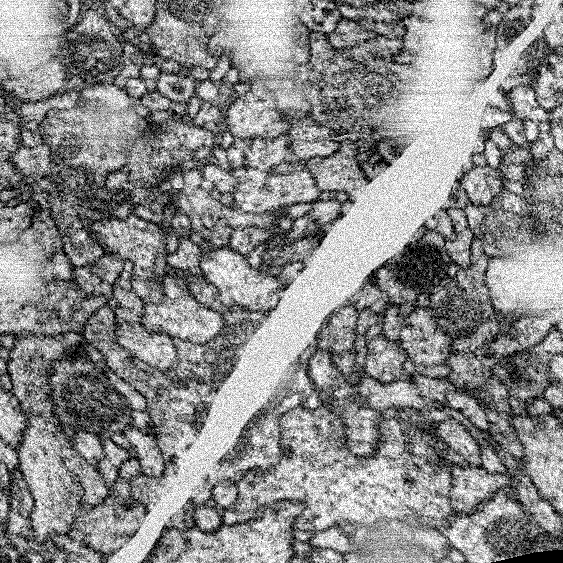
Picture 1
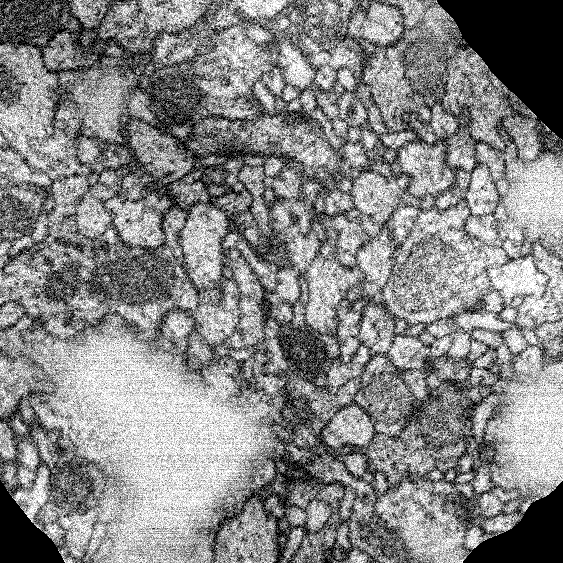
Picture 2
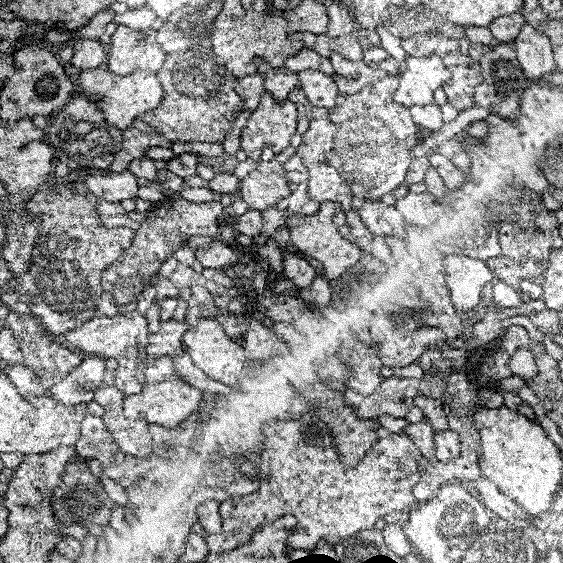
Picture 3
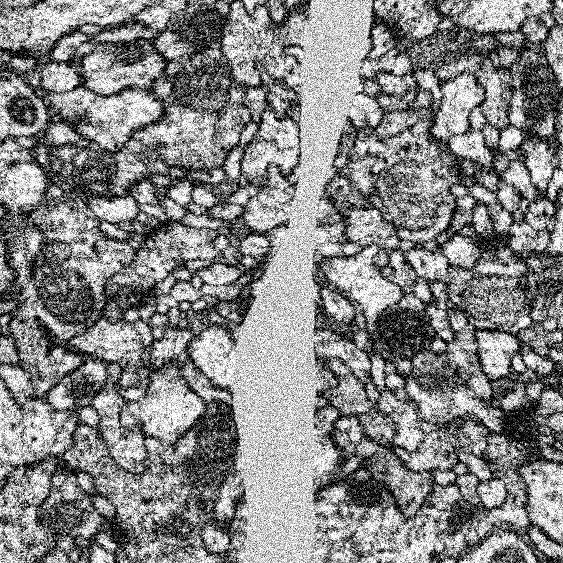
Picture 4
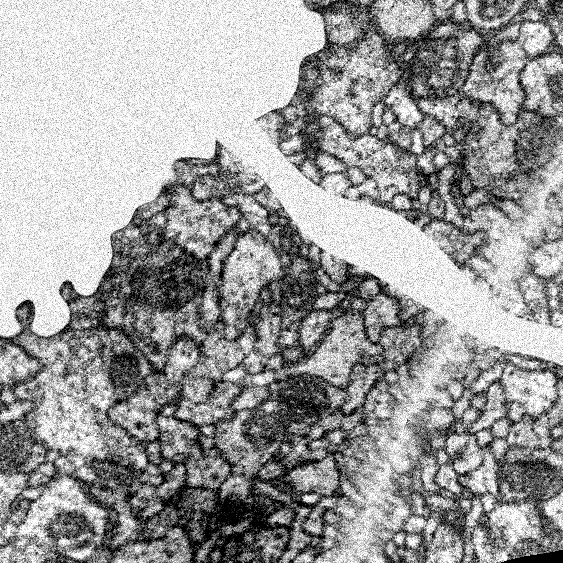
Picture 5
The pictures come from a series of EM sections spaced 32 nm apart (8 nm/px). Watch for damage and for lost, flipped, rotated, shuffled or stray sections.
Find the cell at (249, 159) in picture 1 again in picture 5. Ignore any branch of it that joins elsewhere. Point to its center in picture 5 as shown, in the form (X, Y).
(380, 314)

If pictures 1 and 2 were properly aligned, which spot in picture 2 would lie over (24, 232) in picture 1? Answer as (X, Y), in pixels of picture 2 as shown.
(65, 71)

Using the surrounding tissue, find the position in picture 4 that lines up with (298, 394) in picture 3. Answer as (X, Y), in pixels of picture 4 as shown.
(345, 456)

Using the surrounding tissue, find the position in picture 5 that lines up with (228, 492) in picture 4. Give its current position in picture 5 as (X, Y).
(126, 315)

